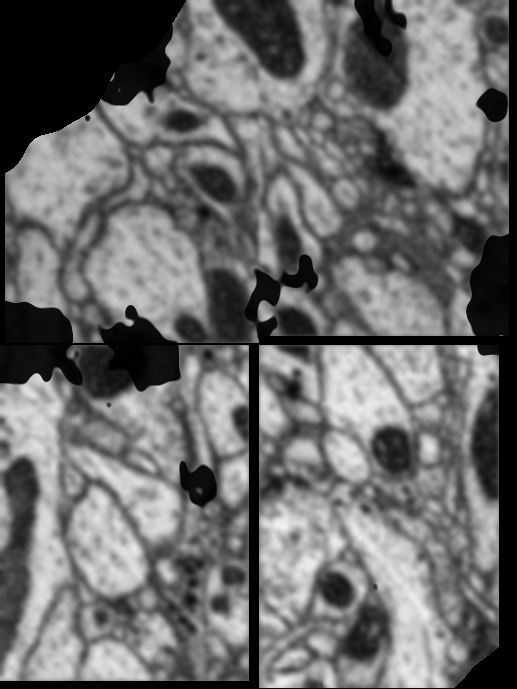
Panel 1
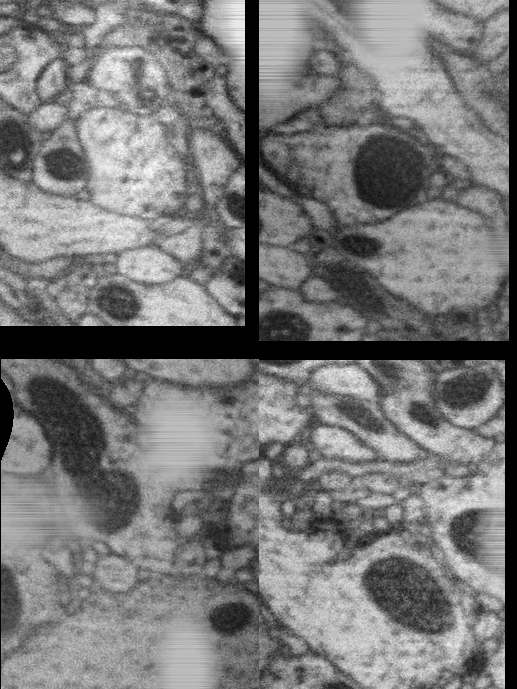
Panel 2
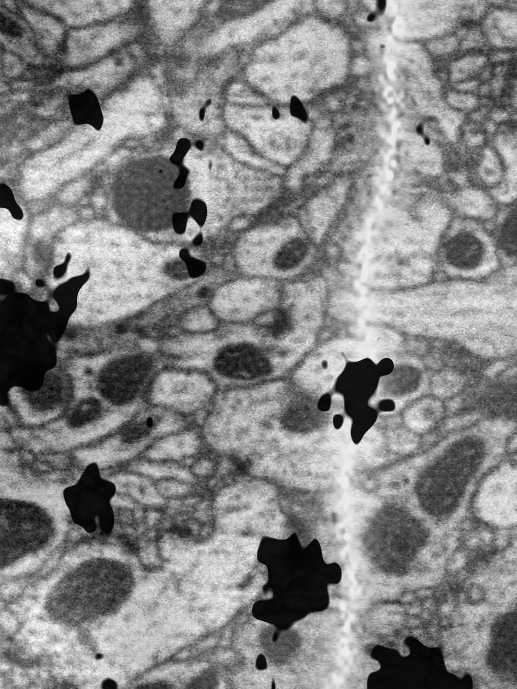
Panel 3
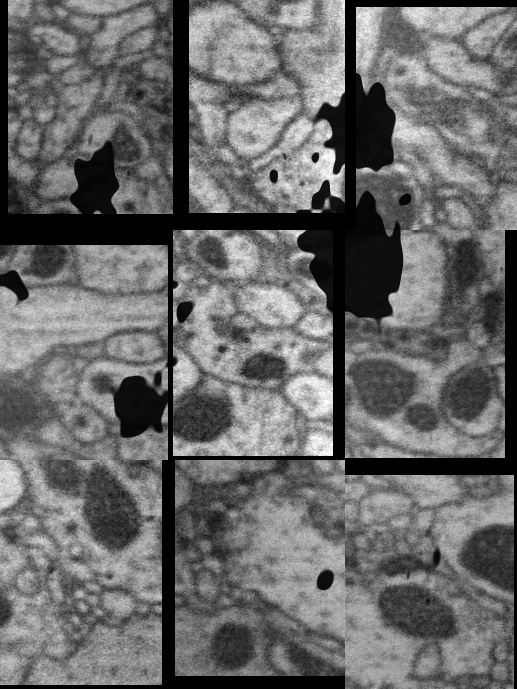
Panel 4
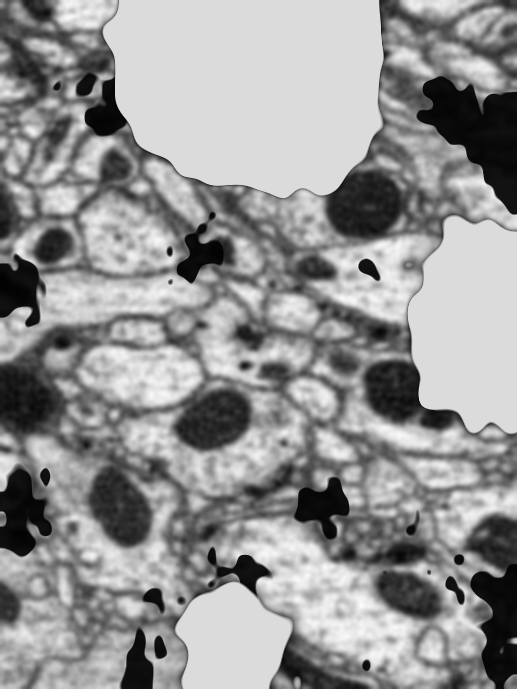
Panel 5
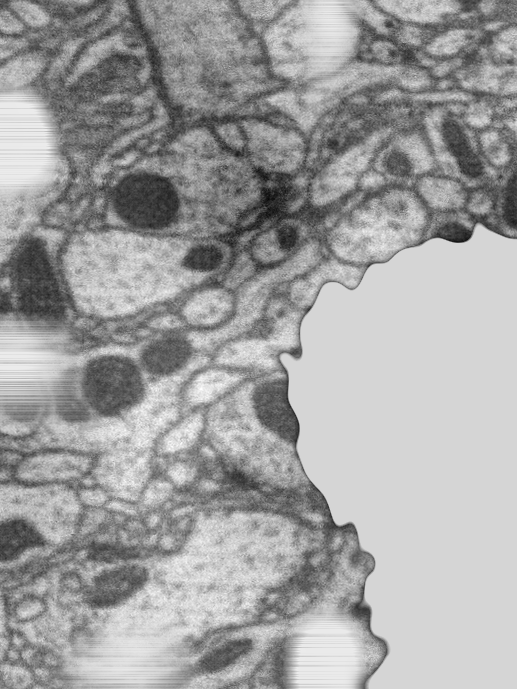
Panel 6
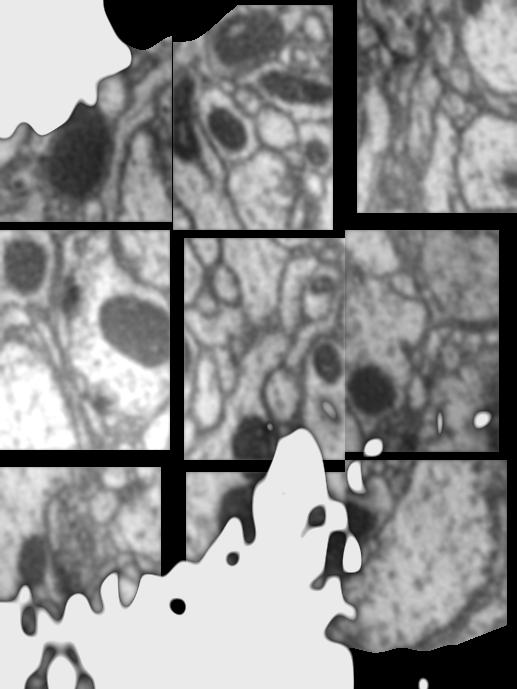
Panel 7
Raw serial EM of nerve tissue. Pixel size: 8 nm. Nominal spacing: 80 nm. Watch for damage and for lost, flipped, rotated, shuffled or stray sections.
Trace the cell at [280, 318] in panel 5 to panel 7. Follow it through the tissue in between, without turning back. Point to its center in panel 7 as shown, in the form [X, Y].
[282, 393]

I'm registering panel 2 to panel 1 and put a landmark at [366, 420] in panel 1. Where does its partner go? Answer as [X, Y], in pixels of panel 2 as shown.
[162, 307]

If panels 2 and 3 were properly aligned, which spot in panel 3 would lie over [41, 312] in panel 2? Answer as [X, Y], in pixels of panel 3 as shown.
[473, 400]

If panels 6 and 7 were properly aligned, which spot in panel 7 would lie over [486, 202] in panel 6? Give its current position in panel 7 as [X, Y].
[252, 87]

